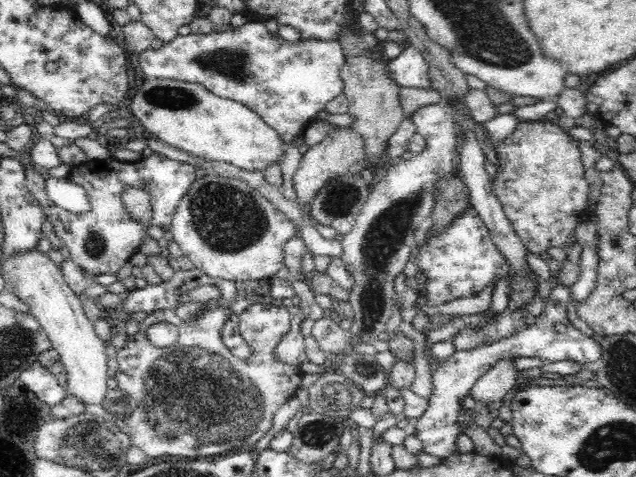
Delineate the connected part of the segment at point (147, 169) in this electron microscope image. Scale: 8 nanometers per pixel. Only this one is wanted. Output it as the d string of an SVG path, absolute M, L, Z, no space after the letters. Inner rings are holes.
M157 152L134 162L119 161L110 156L104 160L88 160L72 166L68 177L86 189L90 197L90 210L76 214L60 207L44 208L44 214L62 244L68 248L72 262L81 267L88 277L124 273L131 256L139 252L142 238L150 226L159 226L163 231L170 230L180 199L197 179L196 169L192 164L166 158ZM126 188L141 188L149 192L152 216L147 223L140 223L128 215L122 203Z

